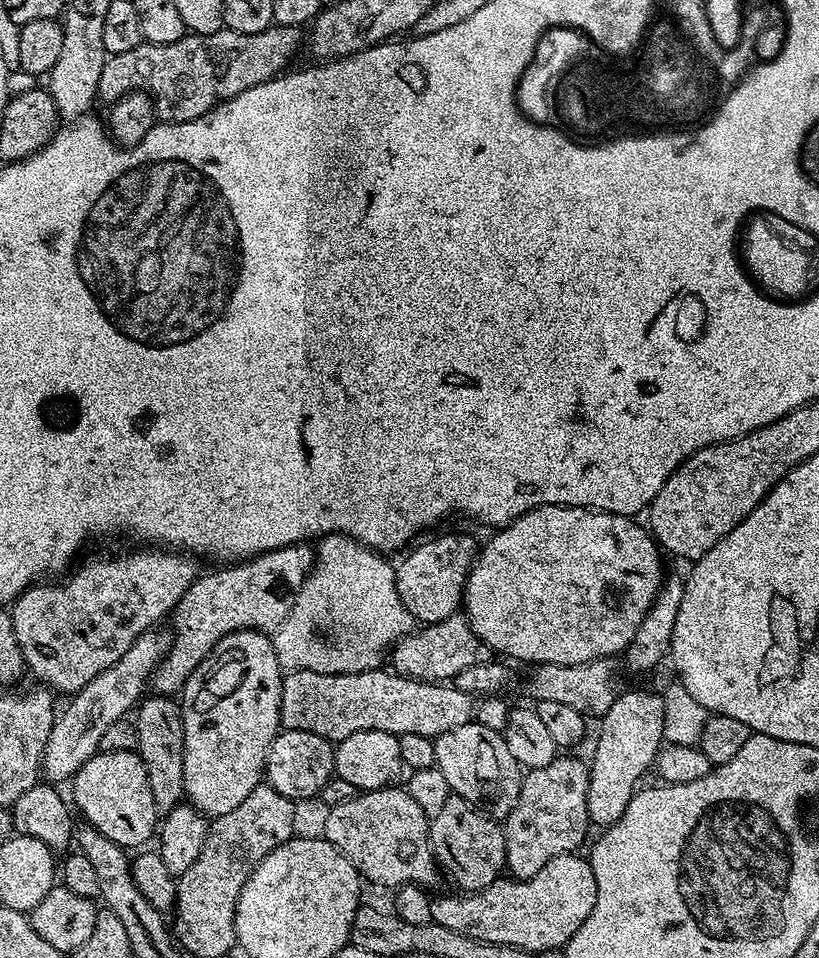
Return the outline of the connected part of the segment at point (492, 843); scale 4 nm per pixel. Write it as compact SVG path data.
M455 794L446 798L442 810L431 817L428 840L432 843L437 861L446 869L447 879L449 876L460 887L457 889L461 893L483 893L484 888L491 886L505 871L506 842L503 827L466 798Z

